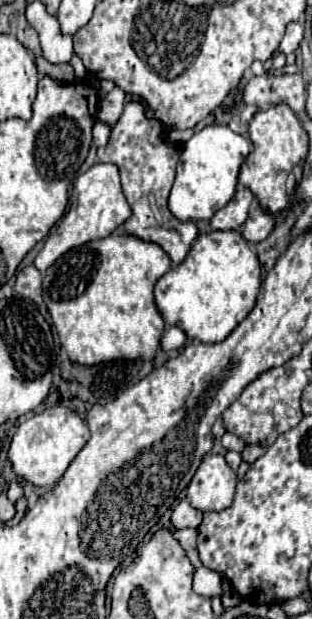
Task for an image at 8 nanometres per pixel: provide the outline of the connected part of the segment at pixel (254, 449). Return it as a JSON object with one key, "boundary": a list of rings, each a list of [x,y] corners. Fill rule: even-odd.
{"boundary":[[[248,444],[248,446],[244,448],[244,452],[242,452],[242,458],[252,464],[252,462],[258,460],[264,452],[266,452],[266,446],[264,446],[264,444]]]}

